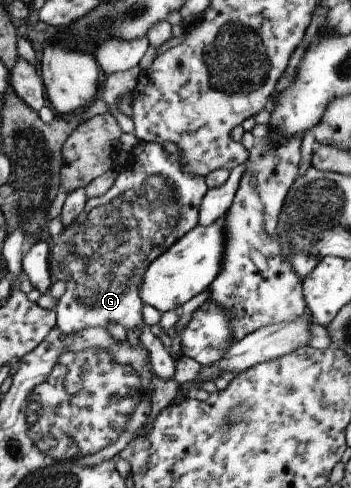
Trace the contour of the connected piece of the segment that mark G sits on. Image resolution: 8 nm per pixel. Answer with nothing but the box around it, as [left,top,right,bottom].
[49,142,207,380]

